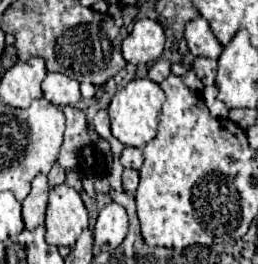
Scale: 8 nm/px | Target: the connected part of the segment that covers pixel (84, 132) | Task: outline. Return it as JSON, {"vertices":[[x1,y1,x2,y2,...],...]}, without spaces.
{"vertices":[[65,105,61,107,61,111,67,117,67,131,65,131,65,141,59,153,59,165,71,173,71,171,79,171,79,173,91,173,93,177,103,177,107,173,107,167,103,165,103,161,99,161,99,141,101,137,91,129,87,115,73,107,73,105]]}

